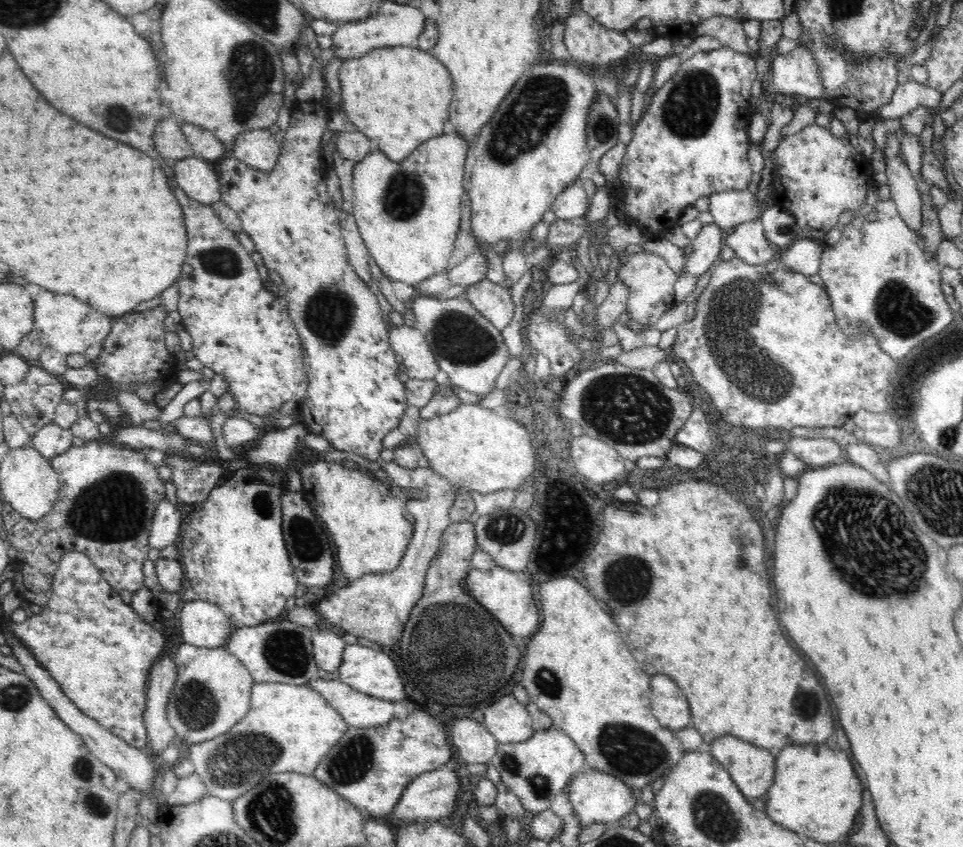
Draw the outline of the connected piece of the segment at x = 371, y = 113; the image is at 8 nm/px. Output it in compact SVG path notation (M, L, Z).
M392 46L388 48L372 48L368 50L366 54L356 59L348 59L340 65L340 88L342 91L342 110L345 111L349 118L349 124L352 124L352 128L360 131L364 136L367 136L370 140L376 140L378 142L378 150L382 151L390 160L396 162L402 162L406 160L422 142L436 138L440 134L444 134L445 123L449 120L449 108L452 102L452 79L449 70L438 61L431 52L423 51L418 47L412 48L411 46Z

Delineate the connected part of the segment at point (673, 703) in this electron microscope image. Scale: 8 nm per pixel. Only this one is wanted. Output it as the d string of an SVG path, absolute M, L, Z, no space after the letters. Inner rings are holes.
M668 675L650 678L651 709L656 719L673 732L692 726L687 696Z

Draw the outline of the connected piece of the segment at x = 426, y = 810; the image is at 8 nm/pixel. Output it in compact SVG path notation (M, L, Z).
M442 766L432 772L424 772L408 783L400 800L393 808L390 819L395 822L414 822L414 820L438 821L444 816L450 816L456 806L456 796L460 792L460 781L456 770Z

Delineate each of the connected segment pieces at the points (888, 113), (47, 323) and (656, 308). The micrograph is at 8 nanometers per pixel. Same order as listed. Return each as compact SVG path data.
M912 77L905 84L896 86L888 104L880 106L876 112L877 118L898 118L910 114L918 106L938 107L942 93L932 88L928 83L921 84Z
M41 289L32 302L34 303L34 330L45 345L59 353L84 354L90 346L103 343L111 330L111 317L75 296Z
M643 250L640 253L630 255L630 258L632 258L632 270L630 270L630 264L628 264L626 266L626 276L620 280L630 289L630 296L628 296L624 312L627 312L634 321L650 327L660 320L675 302L674 283L679 279L679 276L660 255Z

